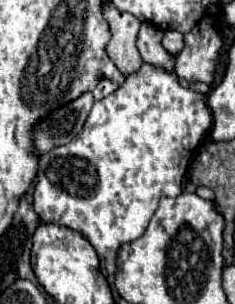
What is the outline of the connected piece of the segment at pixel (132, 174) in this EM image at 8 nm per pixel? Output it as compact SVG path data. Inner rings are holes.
M144 62L140 70L126 76L118 90L104 100L94 102L82 132L70 144L58 146L40 156L38 182L34 190L36 214L42 222L80 232L104 258L108 274L115 274L120 246L144 234L160 198L174 198L182 192L182 178L190 164L190 156L196 154L196 148L210 124L212 112L208 110L204 94L182 88L176 72L160 70Z

